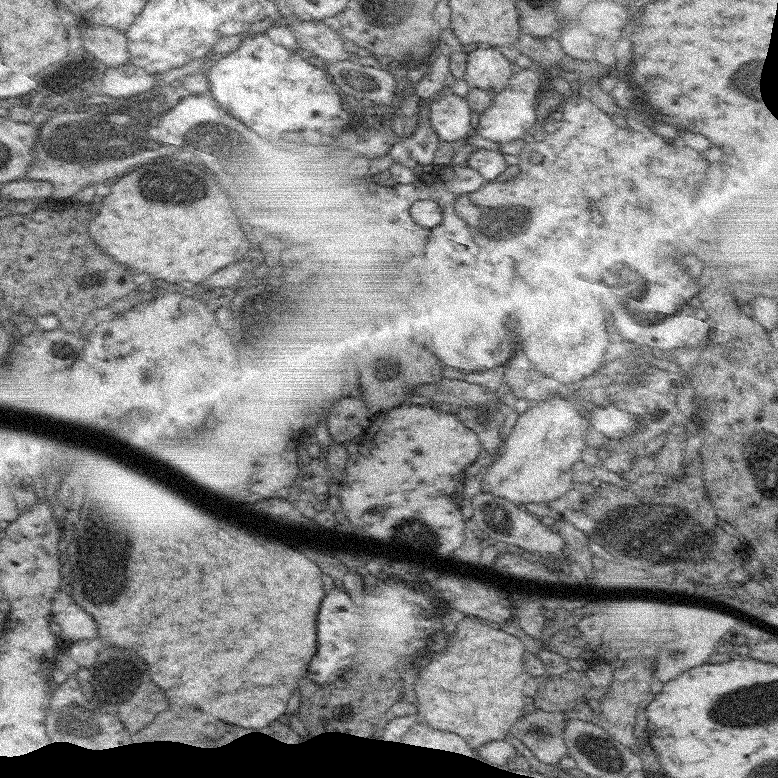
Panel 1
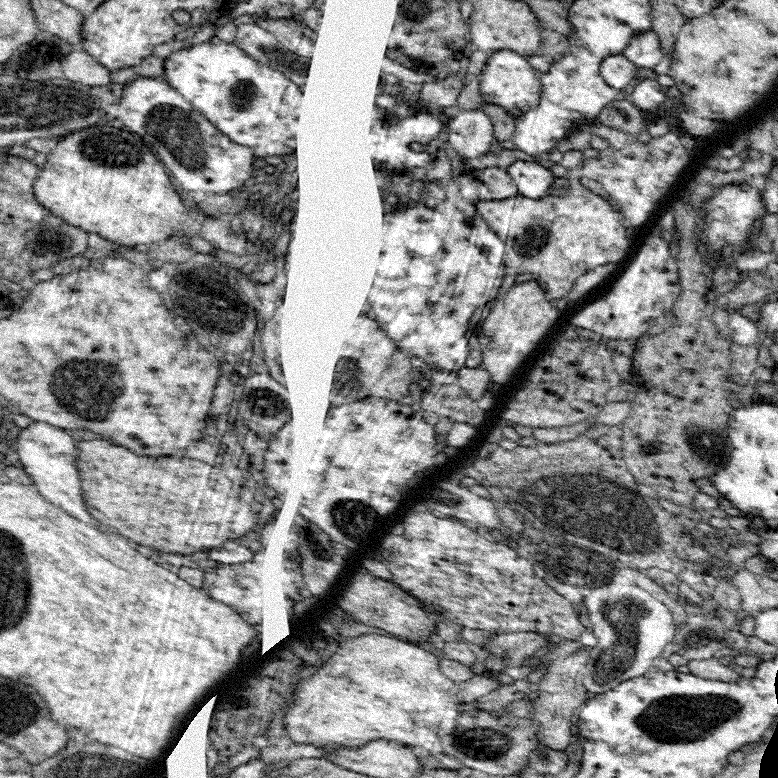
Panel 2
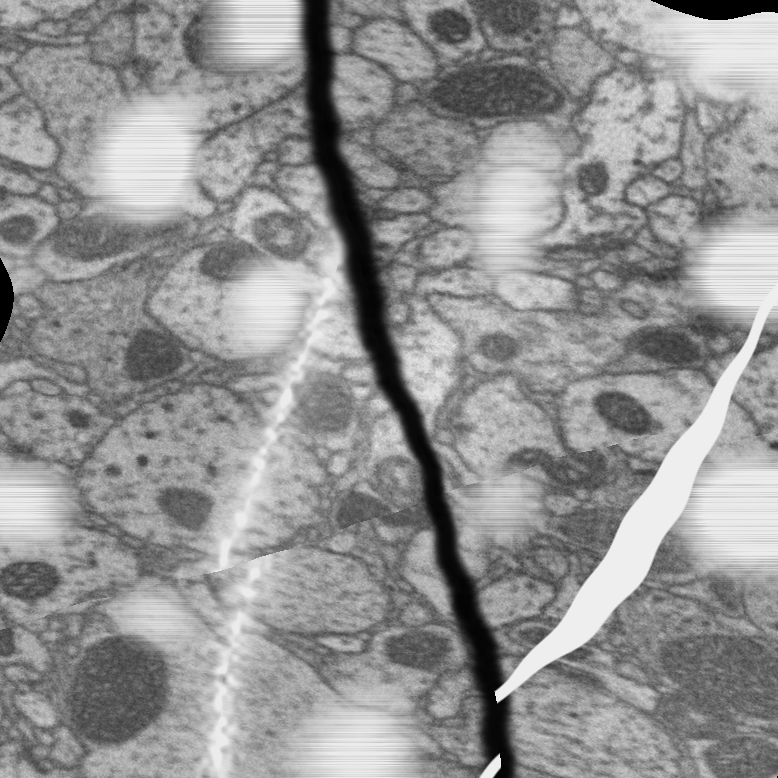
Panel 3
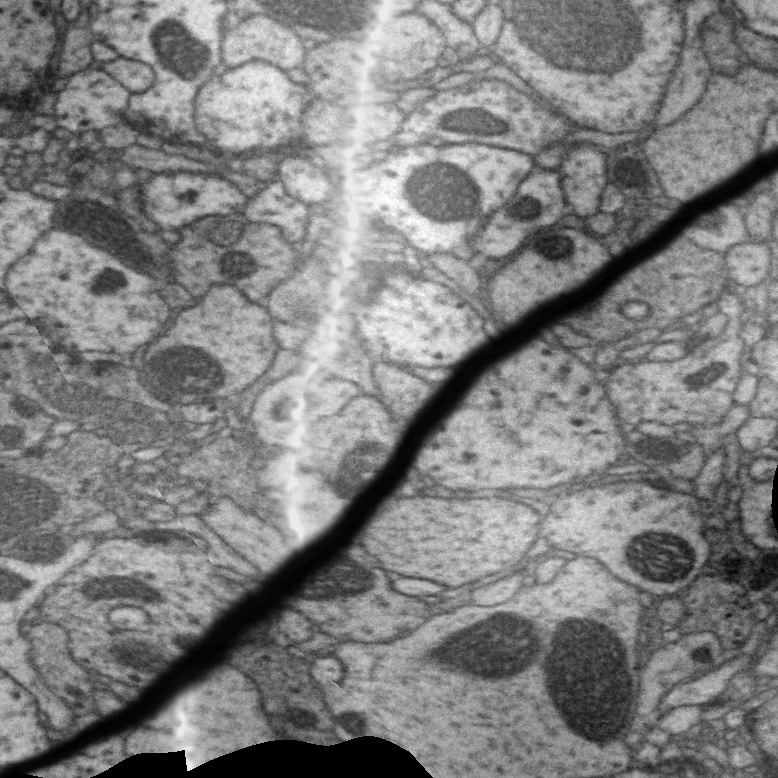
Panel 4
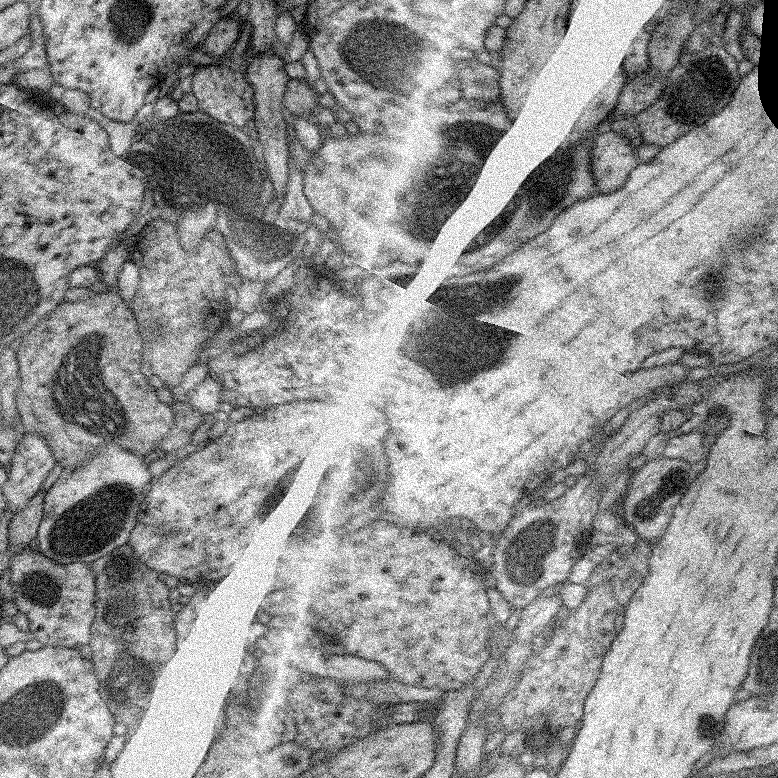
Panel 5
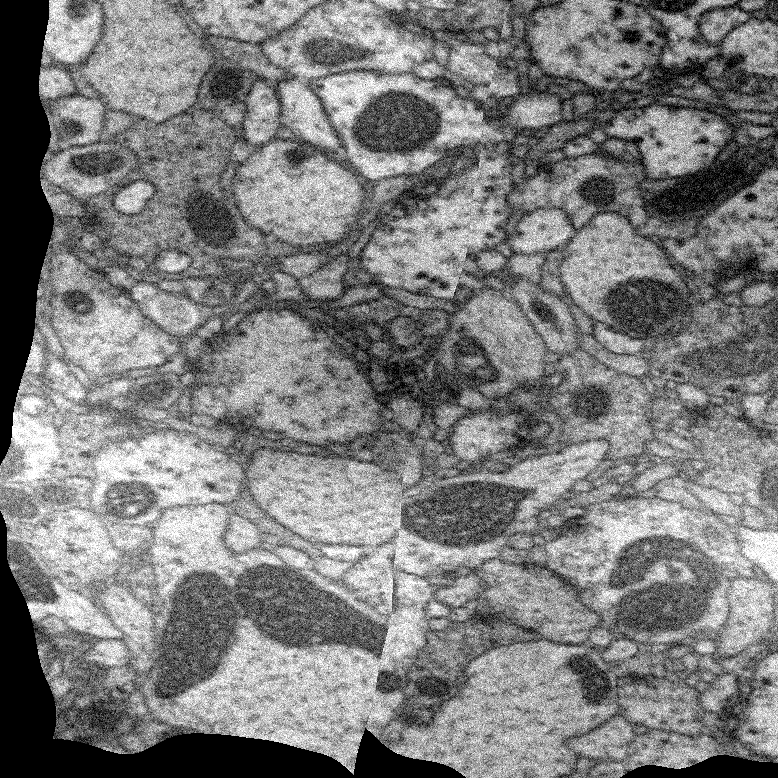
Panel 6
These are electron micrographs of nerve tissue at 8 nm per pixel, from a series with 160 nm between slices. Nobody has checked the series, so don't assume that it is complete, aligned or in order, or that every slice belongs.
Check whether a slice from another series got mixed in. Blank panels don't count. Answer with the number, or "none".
5

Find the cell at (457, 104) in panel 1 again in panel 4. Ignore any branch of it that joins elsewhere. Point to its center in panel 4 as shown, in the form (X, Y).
(301, 180)

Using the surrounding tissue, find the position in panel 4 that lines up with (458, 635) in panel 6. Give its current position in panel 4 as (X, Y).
(280, 659)

